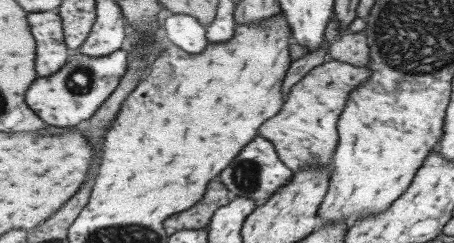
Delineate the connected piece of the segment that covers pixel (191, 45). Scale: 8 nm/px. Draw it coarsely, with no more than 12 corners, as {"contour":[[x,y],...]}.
{"contour":[[168,16],[166,38],[184,52],[206,48],[204,28],[190,16]]}

